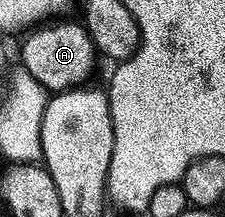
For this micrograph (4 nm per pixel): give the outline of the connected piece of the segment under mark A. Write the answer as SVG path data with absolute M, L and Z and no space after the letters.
M57 19L52 23L42 23L26 32L20 38L21 41L21 61L20 68L26 69L34 77L38 86L42 90L49 89L50 94L62 93L68 89L76 89L84 86L85 81L93 71L93 64L99 61L97 48L93 46L93 40L85 30L84 24L80 20L65 21L69 19Z

